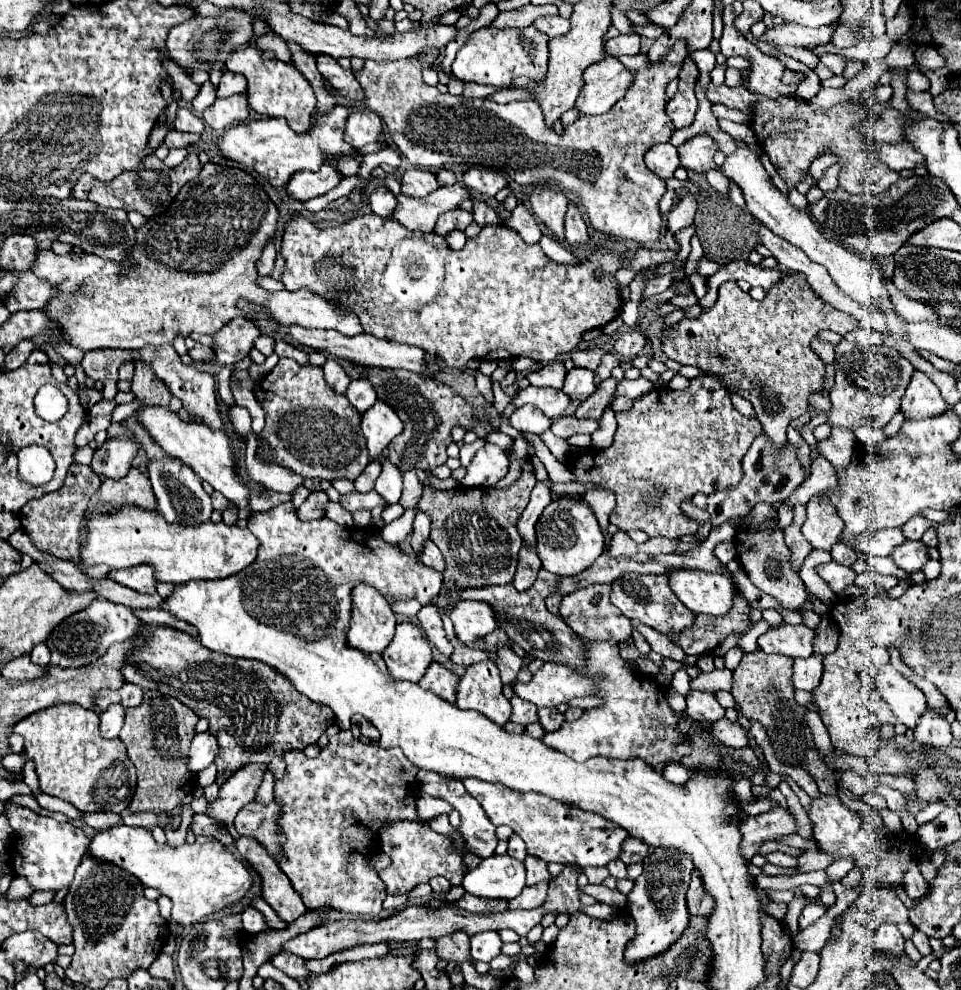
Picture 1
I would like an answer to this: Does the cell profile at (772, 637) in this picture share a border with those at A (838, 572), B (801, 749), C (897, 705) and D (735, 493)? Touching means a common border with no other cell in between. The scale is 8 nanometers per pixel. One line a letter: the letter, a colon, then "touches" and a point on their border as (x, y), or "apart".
A: apart
B: touches (775, 653)
C: apart
D: apart

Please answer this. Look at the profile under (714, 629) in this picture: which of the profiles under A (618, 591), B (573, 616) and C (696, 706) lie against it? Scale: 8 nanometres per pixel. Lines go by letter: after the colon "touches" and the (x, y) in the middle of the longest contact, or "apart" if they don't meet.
A: touches (686, 628)
B: apart
C: apart

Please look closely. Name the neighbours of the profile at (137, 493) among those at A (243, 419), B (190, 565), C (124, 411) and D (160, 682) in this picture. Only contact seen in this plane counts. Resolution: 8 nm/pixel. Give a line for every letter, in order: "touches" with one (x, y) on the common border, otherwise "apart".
A: apart
B: touches (118, 507)
C: apart
D: apart

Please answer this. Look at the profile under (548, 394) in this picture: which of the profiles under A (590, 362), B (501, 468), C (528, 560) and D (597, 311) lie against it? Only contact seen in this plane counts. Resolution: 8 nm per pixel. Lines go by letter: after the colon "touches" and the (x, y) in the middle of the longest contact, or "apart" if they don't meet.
A: apart
B: apart
C: apart
D: apart

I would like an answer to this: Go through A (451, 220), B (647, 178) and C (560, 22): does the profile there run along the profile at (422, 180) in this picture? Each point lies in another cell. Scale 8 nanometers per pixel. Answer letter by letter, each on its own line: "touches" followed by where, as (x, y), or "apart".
A: apart
B: touches (424, 168)
C: apart

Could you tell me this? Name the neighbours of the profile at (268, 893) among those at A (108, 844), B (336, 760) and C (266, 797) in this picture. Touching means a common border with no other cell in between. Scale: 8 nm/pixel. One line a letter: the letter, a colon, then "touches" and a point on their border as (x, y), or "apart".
A: touches (245, 863)
B: touches (291, 884)
C: apart

